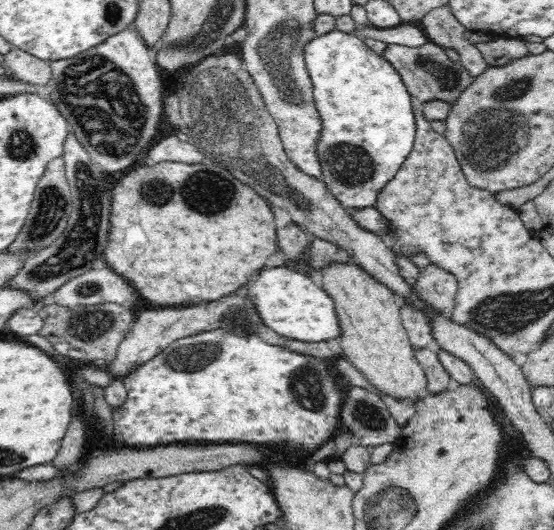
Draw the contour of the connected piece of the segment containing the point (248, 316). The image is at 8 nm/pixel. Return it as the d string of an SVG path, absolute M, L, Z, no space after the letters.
M233 295L221 297L219 301L193 305L193 307L166 307L153 311L145 310L143 313L138 312L135 318L132 329L119 345L113 361L108 363L106 372L114 379L122 380L140 365L158 356L169 344L173 344L173 341L181 340L183 337L195 336L213 329L225 329L225 331L239 336L247 336L247 333L249 335L259 333L262 324L257 310L253 308L253 302L249 298L233 297Z

